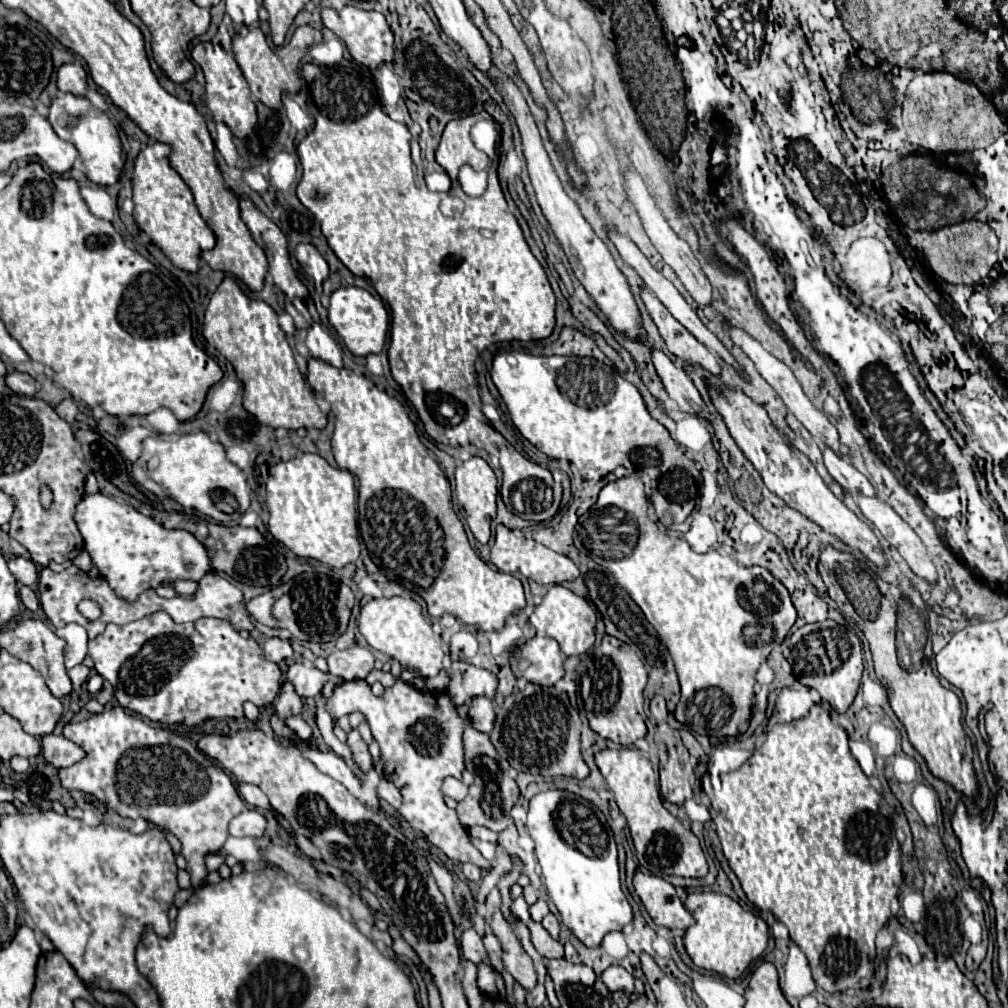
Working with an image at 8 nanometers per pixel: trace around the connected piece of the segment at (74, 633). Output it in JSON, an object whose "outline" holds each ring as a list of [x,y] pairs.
{"outline":[[[66,624],[64,628],[54,630],[56,636],[66,640],[66,648],[64,648],[64,658],[66,658],[66,668],[72,668],[76,664],[80,664],[88,652],[88,636],[86,630],[78,624]]]}

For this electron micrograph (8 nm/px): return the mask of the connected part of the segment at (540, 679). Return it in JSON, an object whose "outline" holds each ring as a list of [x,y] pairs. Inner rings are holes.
{"outline":[[[534,636],[510,654],[510,668],[514,676],[522,676],[538,686],[554,686],[562,676],[562,652],[554,638]]]}

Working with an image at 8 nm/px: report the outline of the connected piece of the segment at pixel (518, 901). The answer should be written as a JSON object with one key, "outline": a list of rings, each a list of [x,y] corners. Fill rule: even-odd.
{"outline":[[[522,895],[513,900],[511,910],[512,913],[521,919],[525,924],[531,919],[528,912],[528,905]]]}

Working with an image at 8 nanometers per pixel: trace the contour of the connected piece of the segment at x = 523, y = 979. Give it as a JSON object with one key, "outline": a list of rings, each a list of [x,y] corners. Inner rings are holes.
{"outline":[[[494,888],[486,898],[486,924],[492,928],[492,932],[498,936],[502,944],[502,962],[504,968],[512,974],[512,978],[524,988],[532,990],[538,984],[536,968],[532,964],[532,958],[522,948],[514,928],[504,920],[500,912],[500,892]]]}

